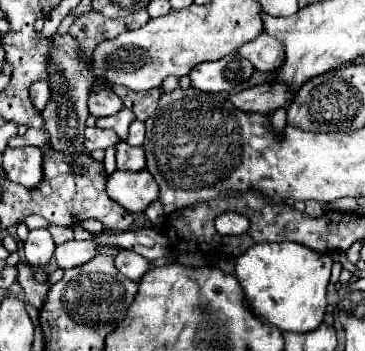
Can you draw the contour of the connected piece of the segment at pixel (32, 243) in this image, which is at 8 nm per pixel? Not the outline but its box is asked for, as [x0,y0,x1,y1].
[25,228,55,268]

